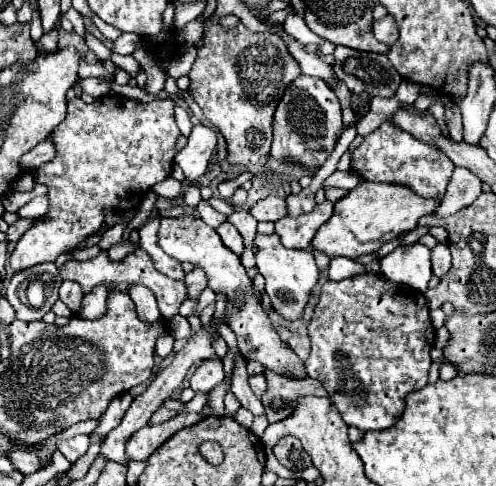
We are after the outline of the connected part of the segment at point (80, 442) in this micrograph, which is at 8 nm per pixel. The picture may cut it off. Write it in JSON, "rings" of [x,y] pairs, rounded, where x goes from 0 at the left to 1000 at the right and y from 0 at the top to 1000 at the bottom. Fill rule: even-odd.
{"rings":[[[153,895],[153,899],[145,899],[145,903],[137,903],[137,907],[125,907],[125,912],[113,916],[113,924],[117,924],[141,953],[149,953],[149,949],[161,944],[165,936],[173,936],[177,920],[181,920],[181,899],[177,899],[177,895]]]}

